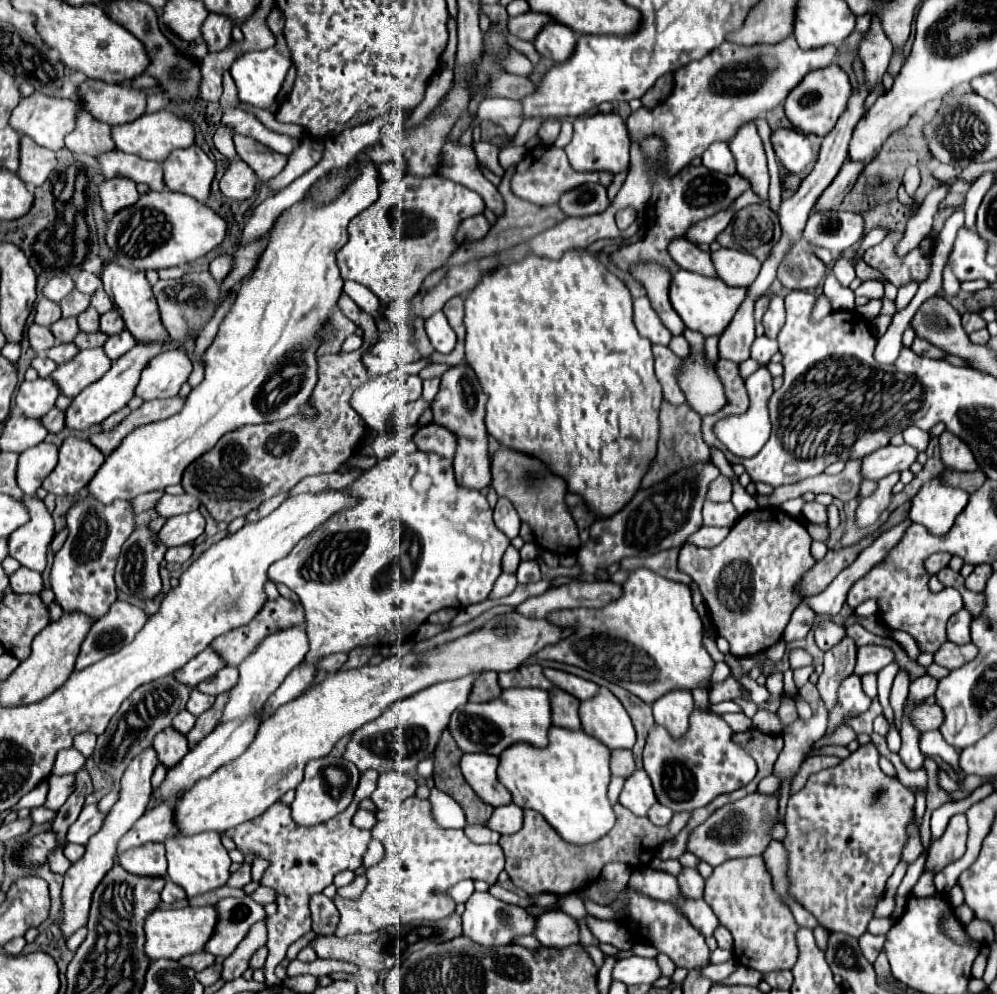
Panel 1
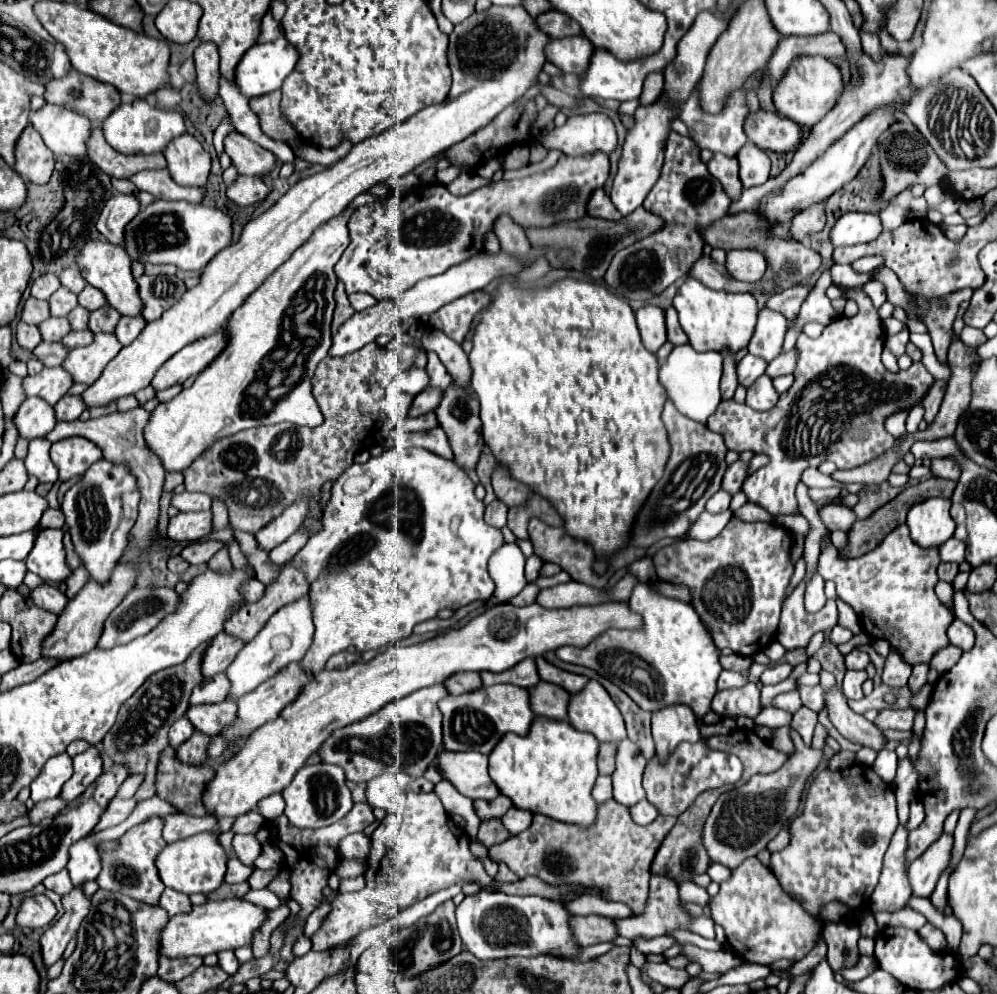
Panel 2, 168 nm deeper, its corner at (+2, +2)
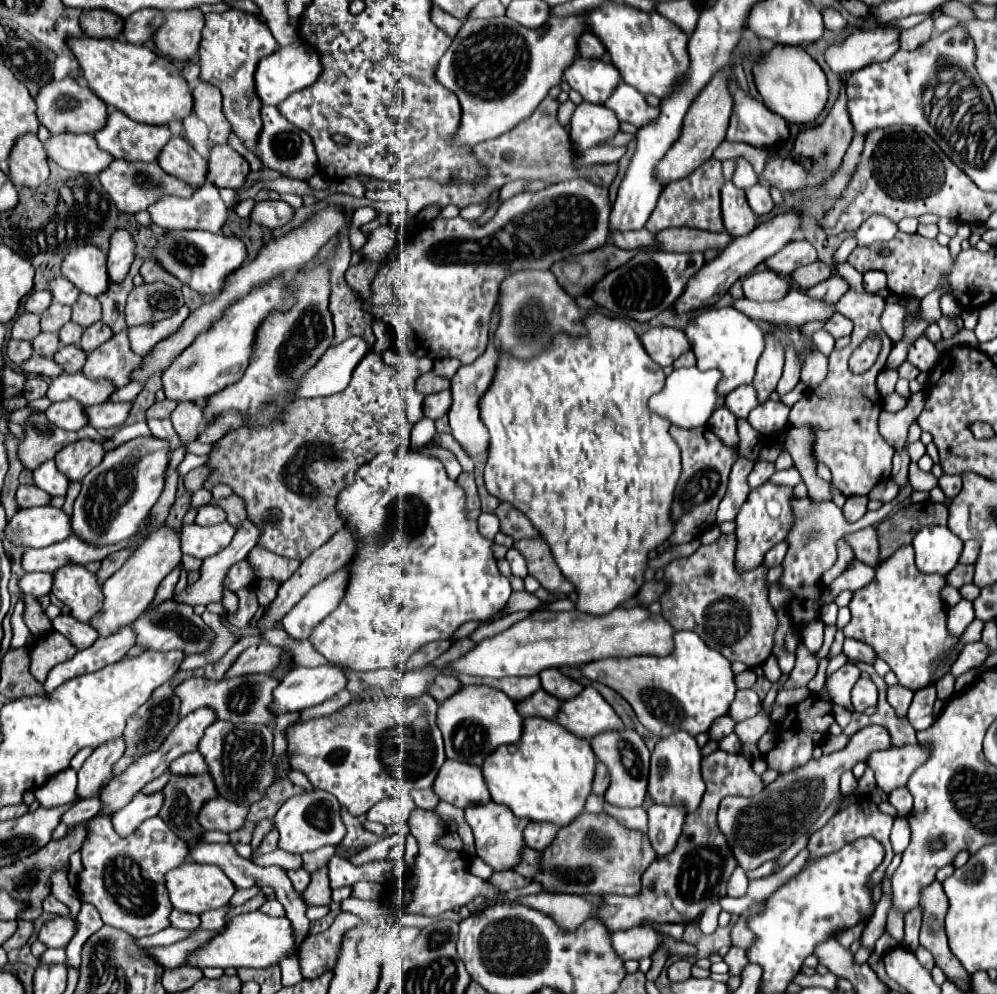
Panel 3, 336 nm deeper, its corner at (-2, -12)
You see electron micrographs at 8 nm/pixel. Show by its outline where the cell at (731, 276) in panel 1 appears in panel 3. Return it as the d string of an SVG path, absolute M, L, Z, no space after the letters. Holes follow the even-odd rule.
M758 267L742 279L742 289L746 299L772 301L772 299L782 299L782 295L786 295L788 283L780 279L772 269Z

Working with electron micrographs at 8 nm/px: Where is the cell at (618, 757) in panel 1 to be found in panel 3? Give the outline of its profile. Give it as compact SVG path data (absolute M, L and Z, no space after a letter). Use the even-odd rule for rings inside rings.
M596 763L596 777L594 777L592 793L604 795L608 787L610 787L610 775L608 775L608 769L606 769L604 763Z

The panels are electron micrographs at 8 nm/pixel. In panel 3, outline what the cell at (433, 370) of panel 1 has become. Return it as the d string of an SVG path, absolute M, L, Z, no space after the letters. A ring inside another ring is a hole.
M602 313L586 315L582 319L582 325L586 327L584 337L574 337L570 333L560 331L552 337L552 341L544 347L544 351L534 355L530 361L518 359L512 353L500 353L494 379L478 403L482 421L490 431L490 449L488 449L484 481L486 481L486 489L492 495L496 495L502 501L512 503L522 513L526 513L528 519L532 521L532 525L542 533L544 541L552 549L552 555L554 555L558 567L578 589L578 605L576 607L584 613L606 615L606 613L614 611L620 603L624 603L632 595L636 595L636 591L640 589L640 583L644 583L648 553L652 549L656 549L658 545L662 545L662 541L666 541L668 535L672 533L672 523L668 523L668 511L672 505L674 487L680 477L680 449L668 433L670 423L648 409L648 399L654 393L662 391L666 375L664 375L662 367L650 359L650 355L642 347L634 329L626 321L622 321L618 317L606 317Z

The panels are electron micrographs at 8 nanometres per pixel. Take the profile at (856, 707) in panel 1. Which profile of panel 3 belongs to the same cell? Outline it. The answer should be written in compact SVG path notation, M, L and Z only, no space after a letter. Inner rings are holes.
M860 677L858 683L852 689L852 707L854 707L854 711L858 711L858 713L866 711L868 707L876 705L876 699L878 699L876 685L870 679Z

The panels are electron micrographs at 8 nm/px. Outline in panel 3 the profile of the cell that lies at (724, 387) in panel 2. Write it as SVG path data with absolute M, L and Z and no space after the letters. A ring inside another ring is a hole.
M722 405L714 411L714 415L708 421L708 427L728 445L736 447L738 445L738 431L736 431L736 417L732 415L732 411Z

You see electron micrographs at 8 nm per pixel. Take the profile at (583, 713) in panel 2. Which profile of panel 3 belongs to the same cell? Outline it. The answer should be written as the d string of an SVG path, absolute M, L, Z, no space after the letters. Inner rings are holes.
M586 687L578 697L564 701L556 721L570 733L588 741L606 731L624 731L620 717L594 687Z

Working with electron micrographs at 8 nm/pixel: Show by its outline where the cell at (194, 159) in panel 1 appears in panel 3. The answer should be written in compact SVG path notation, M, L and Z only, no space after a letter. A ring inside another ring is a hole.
M174 137L166 143L164 151L158 157L158 163L164 171L182 179L190 187L200 187L208 175L206 159L202 159L196 149L182 137Z

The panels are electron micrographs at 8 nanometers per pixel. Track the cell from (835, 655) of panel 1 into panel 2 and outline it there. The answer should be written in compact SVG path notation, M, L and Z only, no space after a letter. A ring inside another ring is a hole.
M838 685L826 691L826 707L834 727L852 743L870 747L876 753L880 753L886 747L888 739L882 735L882 731L846 705L846 697Z

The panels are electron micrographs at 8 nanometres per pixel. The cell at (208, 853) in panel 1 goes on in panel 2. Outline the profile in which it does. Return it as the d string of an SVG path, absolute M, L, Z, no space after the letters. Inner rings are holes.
M200 833L194 837L188 837L184 841L176 841L166 845L164 851L156 857L156 869L162 879L162 883L170 889L176 889L180 893L192 895L192 893L212 893L224 883L226 875L226 853L222 845L216 841L212 833Z

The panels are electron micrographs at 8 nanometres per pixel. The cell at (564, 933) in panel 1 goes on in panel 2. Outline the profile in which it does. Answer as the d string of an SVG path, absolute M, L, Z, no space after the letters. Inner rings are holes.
M588 915L588 917L572 917L574 937L580 945L596 945L602 941L614 941L618 937L618 929L614 919L602 915Z

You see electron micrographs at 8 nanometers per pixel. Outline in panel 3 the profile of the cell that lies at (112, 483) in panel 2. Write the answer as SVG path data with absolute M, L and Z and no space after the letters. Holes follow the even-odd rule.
M136 437L108 451L102 463L82 479L82 491L74 501L72 535L96 547L116 545L136 535L164 489L164 467L168 467L168 441L164 439Z

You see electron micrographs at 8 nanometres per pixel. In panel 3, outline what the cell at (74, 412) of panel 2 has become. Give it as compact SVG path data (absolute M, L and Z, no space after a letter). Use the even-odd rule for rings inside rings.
M100 403L100 405L92 405L86 407L86 419L88 425L102 429L102 427L118 427L126 421L128 411L130 411L132 403Z

